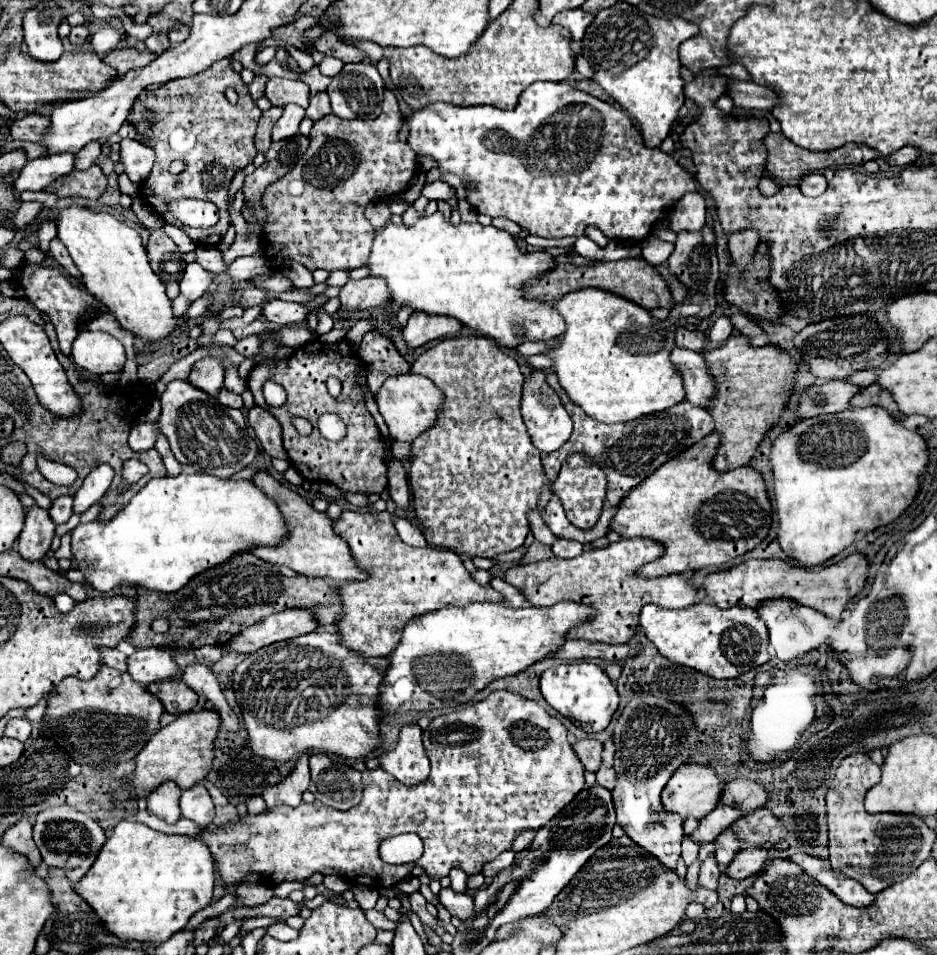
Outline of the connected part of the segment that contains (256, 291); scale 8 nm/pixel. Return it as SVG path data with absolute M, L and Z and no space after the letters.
M247 282L247 288L243 288L241 292L241 306L243 308L251 308L251 306L265 306L265 296L269 292L267 290L261 290L261 288L255 288L251 282Z

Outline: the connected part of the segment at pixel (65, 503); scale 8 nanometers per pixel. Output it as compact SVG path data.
M61 496L53 502L53 506L49 508L49 516L55 520L55 524L65 524L71 516L73 508L73 498L71 496Z

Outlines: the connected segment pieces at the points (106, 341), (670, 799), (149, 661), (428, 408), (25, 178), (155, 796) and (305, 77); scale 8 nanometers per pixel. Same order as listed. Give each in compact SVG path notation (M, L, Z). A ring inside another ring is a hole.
M79 332L73 342L73 360L79 368L93 376L107 372L121 372L125 364L123 344L107 332Z
M683 764L665 784L661 792L661 802L665 812L673 812L687 818L703 818L717 804L723 792L723 784L709 766Z
M139 648L129 656L129 674L143 686L157 680L181 680L183 668L173 662L171 650L167 648Z
M405 374L405 376L393 376L389 378L379 394L377 394L377 406L383 414L391 438L399 442L413 442L421 432L427 432L433 428L433 422L437 424L437 414L443 408L443 392L425 376L419 374Z
M63 152L57 156L43 156L37 160L31 160L21 170L15 188L17 190L45 190L53 180L71 174L75 164L73 152Z
M165 782L147 796L147 810L163 818L167 824L175 824L181 818L179 798L181 788L175 782Z
M313 66L309 72L301 72L301 80L311 88L311 96L327 90L327 86L329 86L329 82L331 82L331 78L323 76L317 66Z

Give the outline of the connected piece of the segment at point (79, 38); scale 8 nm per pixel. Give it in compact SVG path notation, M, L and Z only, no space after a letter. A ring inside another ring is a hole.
M73 26L71 28L71 34L69 34L69 42L71 44L85 44L89 40L91 32L87 26Z

